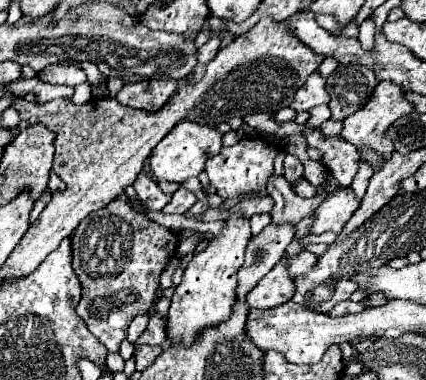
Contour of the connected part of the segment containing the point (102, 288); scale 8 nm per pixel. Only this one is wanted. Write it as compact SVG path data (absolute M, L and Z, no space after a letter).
M119 195L107 207L89 213L75 229L71 245L73 271L83 287L77 315L109 351L119 351L121 341L127 337L131 317L149 313L155 291L159 289L159 275L173 257L175 245L177 235L167 227L149 221L145 215L135 213L127 195Z

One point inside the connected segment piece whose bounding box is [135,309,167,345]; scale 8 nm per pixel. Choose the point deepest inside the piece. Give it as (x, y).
(155, 333)

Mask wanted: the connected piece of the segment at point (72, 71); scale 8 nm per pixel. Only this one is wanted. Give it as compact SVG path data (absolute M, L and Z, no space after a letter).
M51 65L45 67L43 71L37 73L37 79L43 83L59 83L59 85L69 85L75 87L87 79L87 75L75 67L75 65Z

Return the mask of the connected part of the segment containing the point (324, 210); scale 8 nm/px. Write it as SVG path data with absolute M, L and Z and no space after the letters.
M339 189L331 197L327 197L313 213L313 225L311 235L321 235L325 231L339 233L343 229L345 221L351 217L351 213L359 207L359 201L355 199L351 189Z

